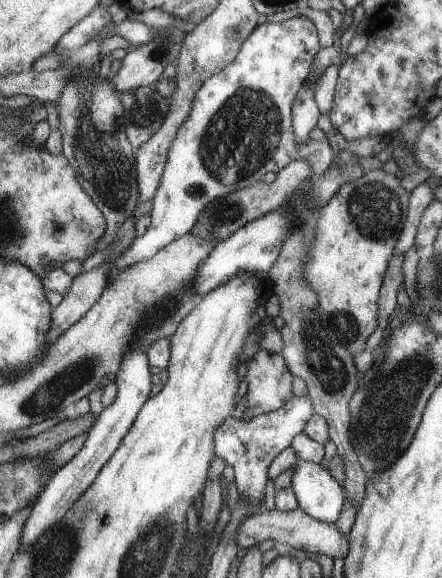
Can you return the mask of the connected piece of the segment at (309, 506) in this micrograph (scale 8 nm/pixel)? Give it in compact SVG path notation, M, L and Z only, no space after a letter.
M299 459L293 468L290 487L297 506L315 520L334 523L345 497L342 486L319 463Z

